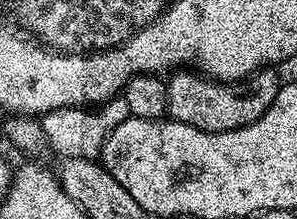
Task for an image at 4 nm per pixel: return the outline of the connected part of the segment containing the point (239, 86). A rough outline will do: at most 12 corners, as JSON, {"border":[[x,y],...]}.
{"border":[[279,71],[215,82],[169,75],[167,115],[204,132],[252,124],[276,100]]}

